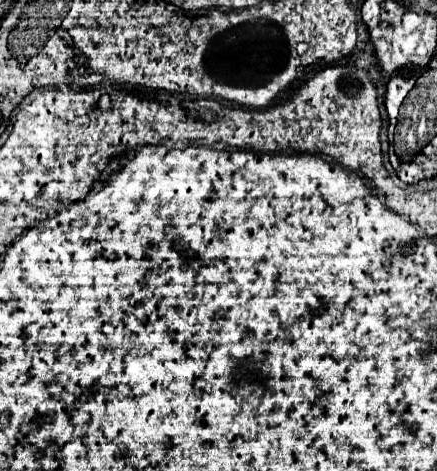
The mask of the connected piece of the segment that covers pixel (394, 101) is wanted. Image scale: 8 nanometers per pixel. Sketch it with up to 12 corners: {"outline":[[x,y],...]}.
{"outline":[[399,72],[389,78],[385,108],[391,128],[397,124],[399,106],[413,88],[413,72],[407,80]]}

